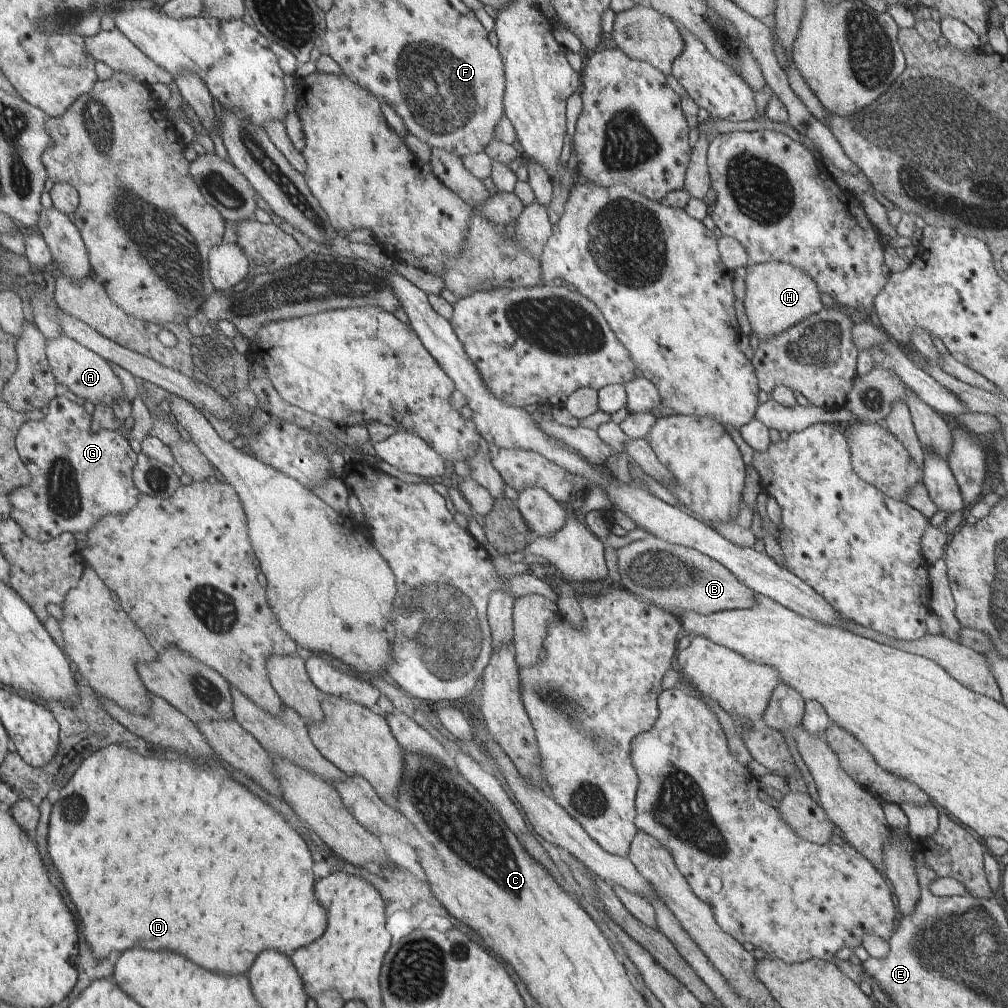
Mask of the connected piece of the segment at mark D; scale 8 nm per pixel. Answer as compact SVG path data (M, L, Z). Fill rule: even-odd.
M112 743L104 749L95 751L82 762L82 767L72 780L61 791L61 798L53 802L48 832L48 852L50 858L64 878L64 888L70 894L74 906L78 908L78 916L84 922L86 940L92 946L92 953L97 958L108 958L111 952L122 952L134 946L150 948L150 950L174 950L186 954L192 962L206 966L206 970L224 972L224 974L248 974L259 954L266 949L280 951L291 956L296 950L310 945L328 926L328 911L317 900L314 889L314 866L308 844L302 836L268 802L250 792L246 786L236 782L230 774L216 761L194 760L190 757L178 756L178 759L142 756L135 749ZM176 812L176 814L172 814ZM110 862L112 862L112 884L110 888Z

